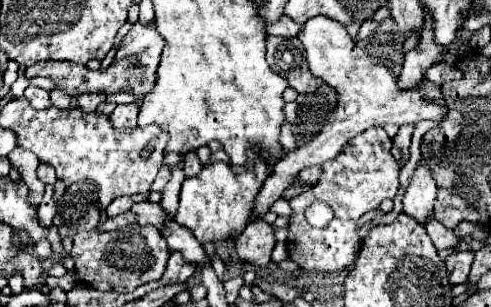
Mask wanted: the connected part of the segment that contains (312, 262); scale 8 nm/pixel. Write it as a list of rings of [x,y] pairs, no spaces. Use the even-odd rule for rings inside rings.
[[[373,127],[355,135],[335,159],[323,165],[323,175],[317,185],[289,201],[293,207],[287,239],[289,259],[303,271],[343,271],[351,267],[361,249],[357,223],[367,211],[379,207],[383,199],[395,197],[399,189],[399,171],[399,161],[391,155],[391,137],[383,127]],[[315,201],[327,203],[335,213],[325,229],[315,229],[305,219],[305,209]]]

